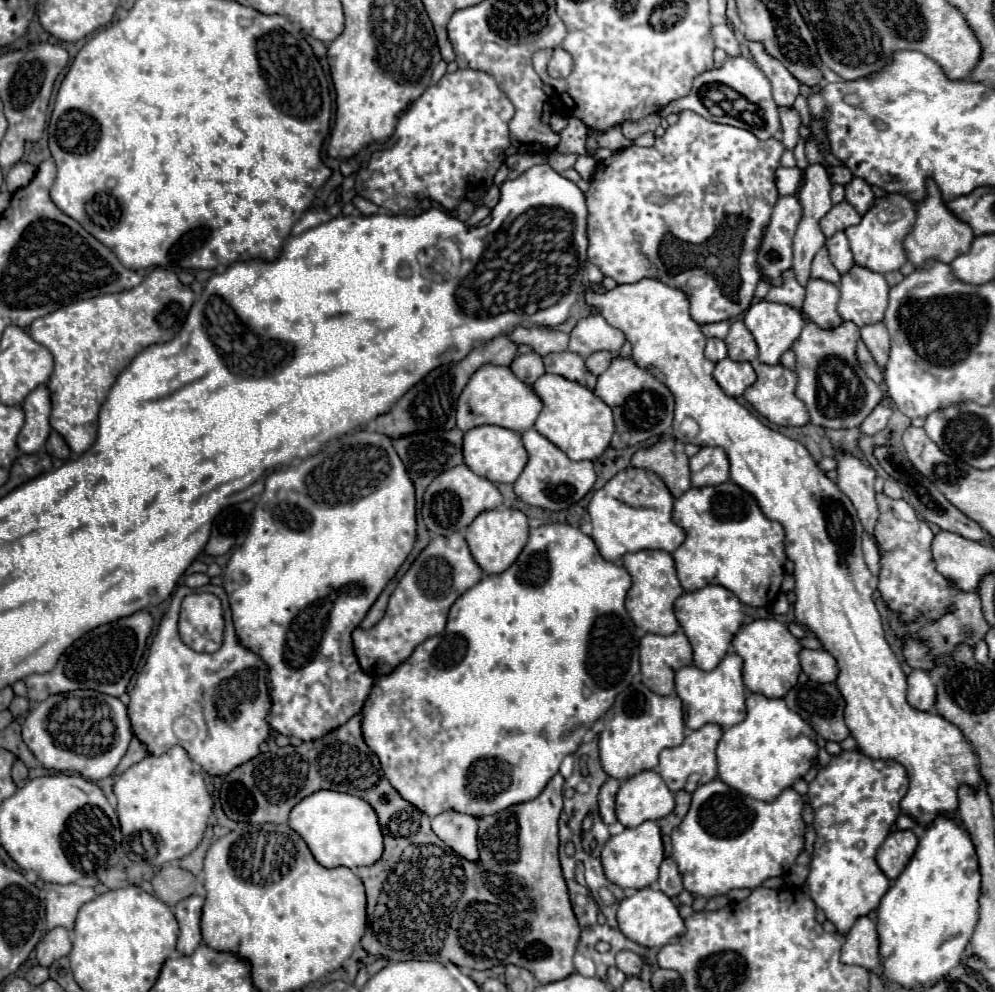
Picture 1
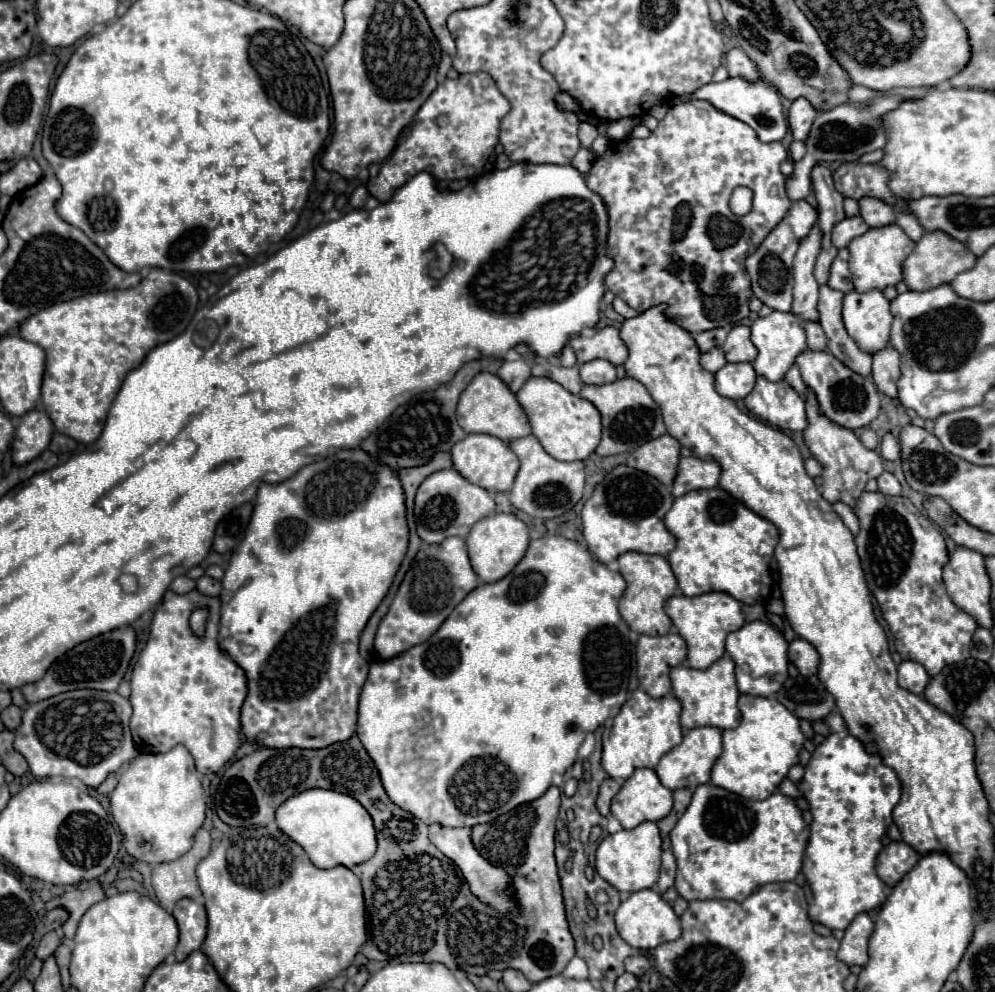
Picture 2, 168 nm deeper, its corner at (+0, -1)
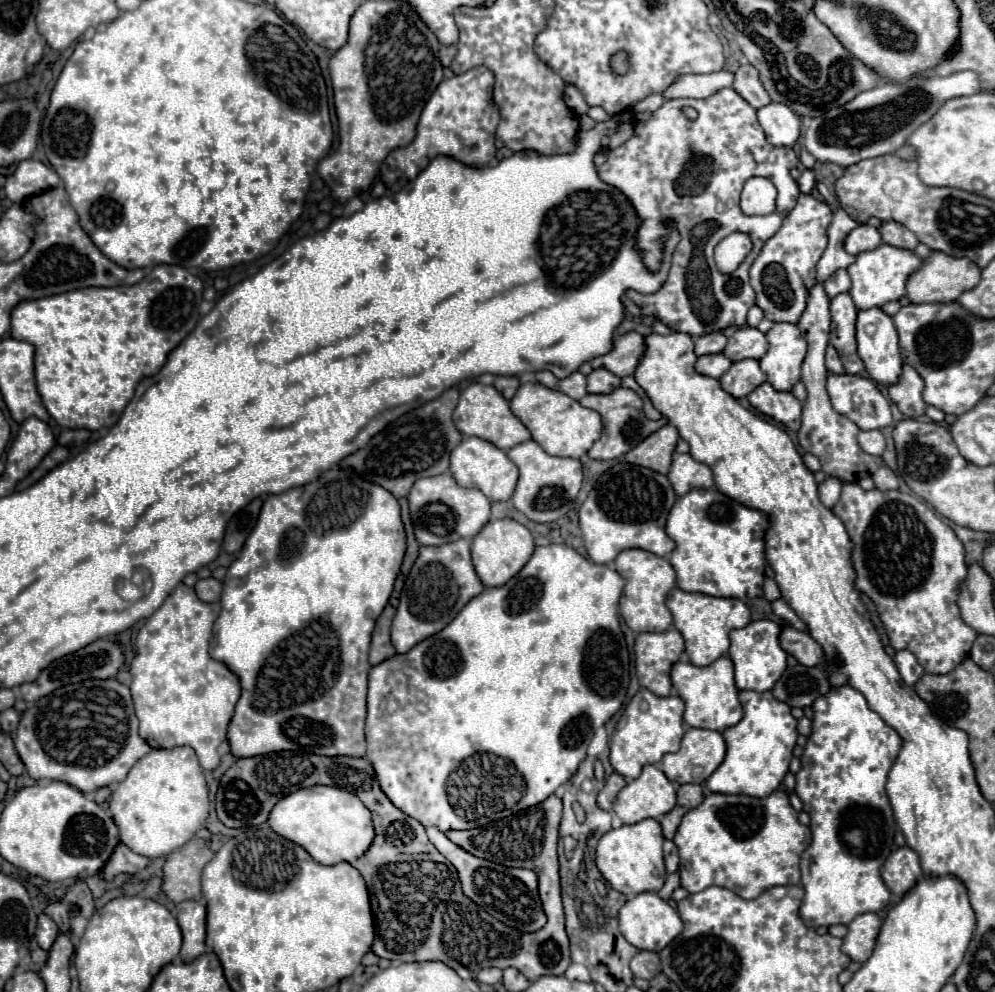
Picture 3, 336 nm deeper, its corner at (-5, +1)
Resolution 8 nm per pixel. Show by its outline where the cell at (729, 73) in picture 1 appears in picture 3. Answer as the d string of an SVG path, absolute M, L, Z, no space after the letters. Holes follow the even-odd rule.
M768 103L758 111L758 123L766 133L768 143L776 147L792 147L800 137L800 117L784 103Z

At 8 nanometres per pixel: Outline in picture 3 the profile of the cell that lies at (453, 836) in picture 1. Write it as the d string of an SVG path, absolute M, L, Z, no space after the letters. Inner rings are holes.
M428 827L426 833L428 833L428 839L434 843L434 847L456 867L464 895L470 897L476 905L480 905L482 909L492 913L492 917L496 917L498 921L504 921L506 925L520 929L522 933L536 931L546 923L546 915L542 911L542 903L538 897L538 877L534 871L530 871L530 869L510 869L508 871L506 867L502 867L498 863L474 857L472 853L468 853L466 849L462 849L454 841L450 841L446 837L446 833L440 831L438 827Z

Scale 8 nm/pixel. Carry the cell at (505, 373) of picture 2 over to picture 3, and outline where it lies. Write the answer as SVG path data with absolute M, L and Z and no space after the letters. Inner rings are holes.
M498 375L498 377L494 379L494 387L496 387L506 399L512 399L514 393L518 391L518 387L520 387L520 381L518 381L518 377L504 377L504 375Z

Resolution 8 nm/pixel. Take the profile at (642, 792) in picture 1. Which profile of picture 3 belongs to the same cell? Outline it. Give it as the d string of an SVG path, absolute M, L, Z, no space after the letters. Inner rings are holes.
M646 765L640 773L640 777L632 779L614 799L614 813L622 819L626 825L640 823L644 819L656 819L660 815L666 815L672 807L676 805L676 789L672 781L662 773L660 767L656 765Z

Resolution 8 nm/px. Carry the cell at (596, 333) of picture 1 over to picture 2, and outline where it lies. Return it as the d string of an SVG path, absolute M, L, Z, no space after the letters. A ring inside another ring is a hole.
M605 327L591 337L579 335L579 337L571 339L571 347L577 355L579 365L589 363L593 359L607 359L611 365L619 367L627 359L627 347L625 347L623 339L619 337L617 327Z

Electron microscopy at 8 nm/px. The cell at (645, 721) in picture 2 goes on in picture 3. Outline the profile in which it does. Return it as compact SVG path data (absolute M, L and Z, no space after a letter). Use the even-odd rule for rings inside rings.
M640 689L626 705L616 731L610 739L610 763L616 773L636 779L646 763L658 763L666 753L676 753L684 737L684 701L680 697L658 697L648 689Z

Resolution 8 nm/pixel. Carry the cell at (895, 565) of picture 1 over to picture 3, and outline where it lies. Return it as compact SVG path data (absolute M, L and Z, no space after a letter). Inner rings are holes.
M856 483L842 485L842 497L838 505L832 509L842 523L850 539L854 541L854 569L856 569L856 587L866 593L878 607L880 621L884 623L890 645L900 651L906 649L916 655L926 673L950 673L956 665L960 665L976 639L976 631L966 625L960 617L956 595L958 585L966 577L966 561L964 547L956 533L934 513L928 509L930 505L916 495L908 495L902 491L866 491Z

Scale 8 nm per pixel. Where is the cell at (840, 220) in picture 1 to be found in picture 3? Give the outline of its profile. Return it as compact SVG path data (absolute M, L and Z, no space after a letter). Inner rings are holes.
M858 225L856 229L852 229L844 241L844 249L850 255L858 255L864 249L874 249L876 245L882 243L882 237L878 233L878 229L874 229L872 225Z

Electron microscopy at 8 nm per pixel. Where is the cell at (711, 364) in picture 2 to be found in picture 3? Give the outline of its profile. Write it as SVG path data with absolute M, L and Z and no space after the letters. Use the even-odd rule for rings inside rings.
M714 353L714 355L702 355L696 361L696 371L700 375L708 375L708 377L722 377L728 369L730 369L732 361L728 357L724 357L722 353Z

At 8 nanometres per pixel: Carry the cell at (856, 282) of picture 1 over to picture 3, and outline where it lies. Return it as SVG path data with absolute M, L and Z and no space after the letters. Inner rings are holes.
M880 307L862 309L858 311L856 319L856 339L858 339L858 355L866 363L866 369L870 377L876 383L892 385L902 369L902 357L900 357L900 345L898 345L898 331L894 327L894 321L890 315L886 315Z

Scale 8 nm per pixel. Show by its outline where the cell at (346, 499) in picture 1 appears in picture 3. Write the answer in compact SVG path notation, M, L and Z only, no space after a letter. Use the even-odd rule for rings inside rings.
M340 463L308 485L292 487L278 495L268 495L262 503L258 521L248 535L238 559L228 567L224 577L224 591L222 591L222 611L214 623L214 639L210 643L210 655L228 665L234 671L242 685L242 697L236 705L234 719L228 727L228 743L236 757L254 757L272 751L310 751L318 755L348 755L348 757L362 757L366 753L364 741L364 719L366 719L366 687L368 687L368 647L370 635L374 629L376 619L380 617L382 609L386 607L390 593L394 589L396 575L400 571L402 559L406 551L406 531L400 517L400 503L398 499L378 483L372 483L358 475L348 465Z

